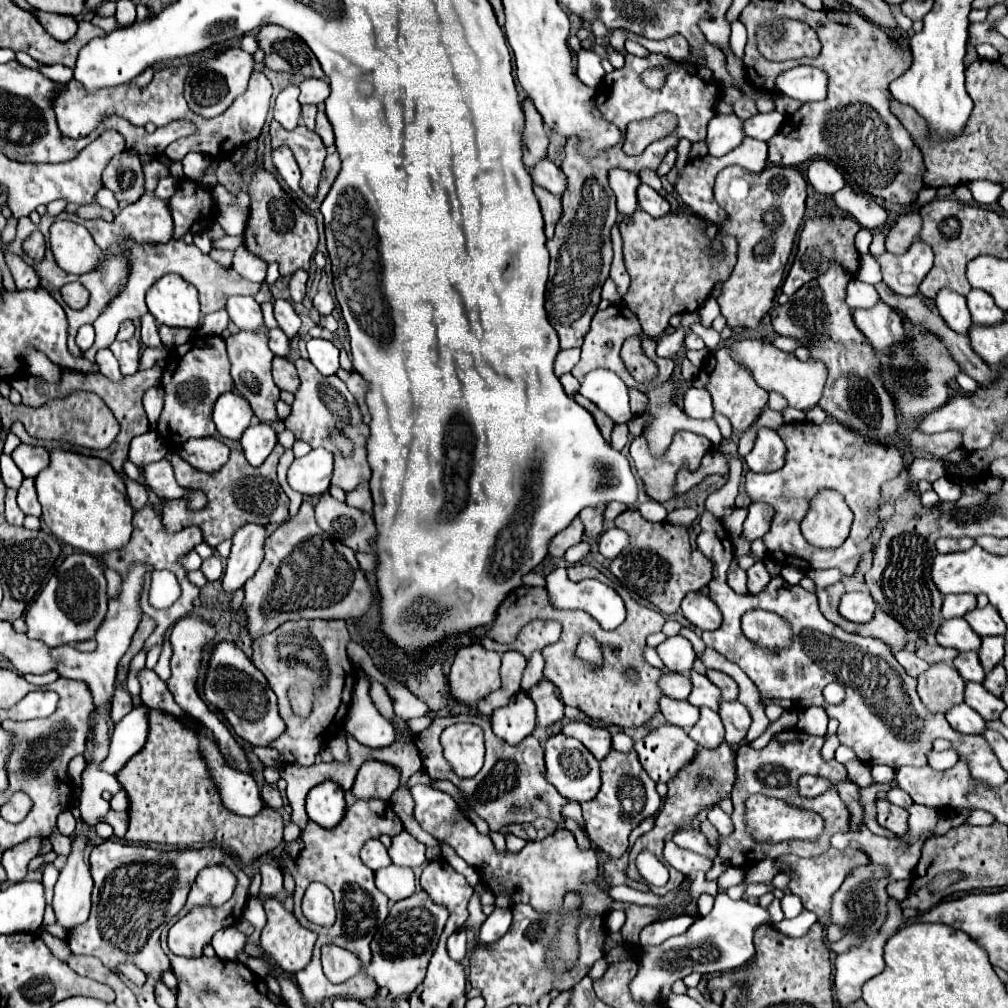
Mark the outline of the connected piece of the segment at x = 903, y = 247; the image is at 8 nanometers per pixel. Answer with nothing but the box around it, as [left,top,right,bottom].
[887,211,923,253]

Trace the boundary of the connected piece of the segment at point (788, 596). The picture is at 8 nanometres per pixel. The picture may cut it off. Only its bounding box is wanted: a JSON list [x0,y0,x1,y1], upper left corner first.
[697,511,1007,789]

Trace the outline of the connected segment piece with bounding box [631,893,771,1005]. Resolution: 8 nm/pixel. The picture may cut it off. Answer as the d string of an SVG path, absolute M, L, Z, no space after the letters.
M719 893L715 897L713 911L705 917L699 917L683 935L671 937L669 941L657 945L657 947L641 947L641 969L637 973L637 979L631 981L631 993L633 997L645 1005L651 1001L667 1001L671 993L671 985L677 979L683 979L691 973L725 973L739 967L745 967L753 955L753 935L761 925L769 925L771 915L765 907L749 905L747 901L739 899L733 901L727 897L727 893Z

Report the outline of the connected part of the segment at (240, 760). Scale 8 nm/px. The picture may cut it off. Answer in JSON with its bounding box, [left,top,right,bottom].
[167,615,251,773]

